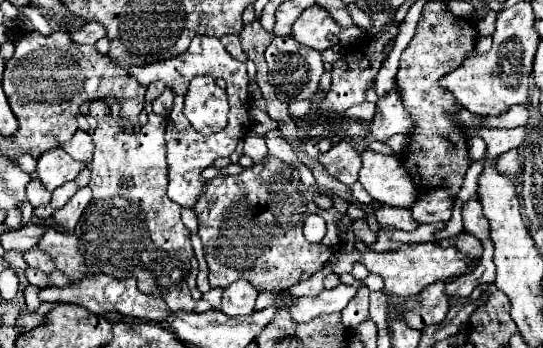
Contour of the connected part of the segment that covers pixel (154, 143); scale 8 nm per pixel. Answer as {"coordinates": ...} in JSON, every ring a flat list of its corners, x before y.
{"coordinates":[[101,99,90,103,90,115,97,119,94,129,94,157,92,157,92,201,86,207,82,219,76,225,74,235,80,239,80,251,86,255,88,265,100,267,102,273,112,277,136,277,138,289,148,295,160,295,170,311,194,311,196,301,190,295,186,285,186,277,190,273,190,259,194,257,194,249,190,245,190,231,184,227,180,219,180,207,166,199,168,185,168,163,164,155,164,129,166,119,150,113,148,125,142,125,140,133,126,133,112,118,108,105]]}

